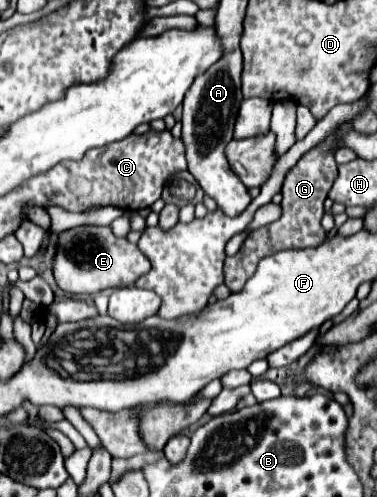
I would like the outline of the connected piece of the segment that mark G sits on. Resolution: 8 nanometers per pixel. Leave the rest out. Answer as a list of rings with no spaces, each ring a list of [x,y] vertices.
[[[344,124],[342,128],[338,128],[332,136],[328,136],[328,140],[324,140],[322,144],[318,144],[316,148],[312,148],[308,154],[304,154],[298,164],[286,174],[284,184],[282,184],[282,218],[262,226],[254,232],[250,232],[240,248],[240,252],[232,258],[226,258],[224,264],[224,276],[226,276],[226,286],[232,292],[238,292],[244,288],[246,280],[252,278],[252,274],[256,272],[256,266],[262,258],[280,252],[280,250],[290,250],[290,248],[308,248],[308,246],[318,246],[326,240],[328,232],[322,228],[320,220],[324,216],[324,200],[328,196],[328,190],[332,188],[332,182],[338,176],[338,168],[334,162],[334,154],[330,152],[330,144],[334,142],[334,138],[338,138],[342,132],[346,132],[352,124]]]

